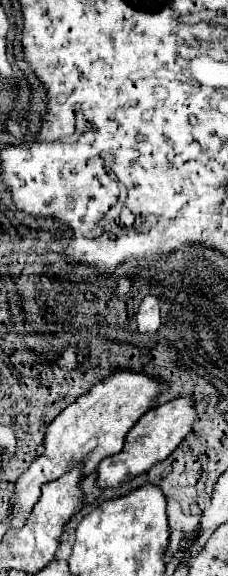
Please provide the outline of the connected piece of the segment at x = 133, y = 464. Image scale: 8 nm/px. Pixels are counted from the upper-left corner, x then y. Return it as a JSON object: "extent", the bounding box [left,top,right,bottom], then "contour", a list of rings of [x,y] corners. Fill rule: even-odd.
{"extent":[97,397,197,487],"contour":[[[177,397],[169,403],[157,405],[151,411],[147,411],[125,437],[125,447],[119,453],[115,453],[99,463],[99,467],[97,467],[99,487],[117,487],[119,483],[123,483],[127,479],[131,479],[139,473],[145,473],[151,465],[167,459],[179,447],[179,443],[187,437],[187,433],[191,433],[195,417],[197,417],[197,411],[195,411],[191,399],[187,399],[187,397]]]}

